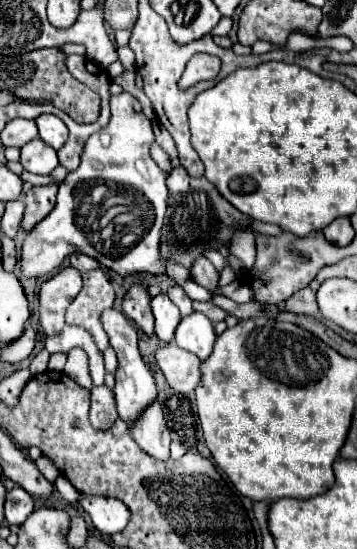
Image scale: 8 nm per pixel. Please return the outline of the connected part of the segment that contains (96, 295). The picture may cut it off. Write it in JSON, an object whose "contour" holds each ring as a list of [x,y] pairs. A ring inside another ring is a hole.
{"contour":[[[97,268],[83,274],[83,290],[67,308],[67,324],[79,324],[87,328],[101,352],[109,346],[107,334],[101,326],[101,310],[111,308],[113,302],[115,302],[113,286],[105,270]]]}

